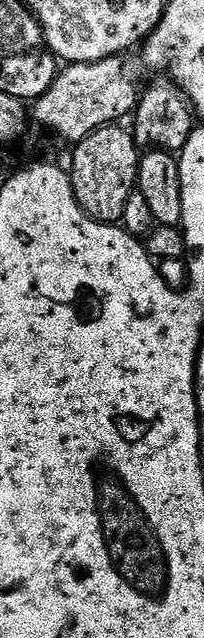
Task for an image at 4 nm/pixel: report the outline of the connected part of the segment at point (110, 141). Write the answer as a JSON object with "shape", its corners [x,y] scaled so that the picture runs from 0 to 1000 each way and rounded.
{"shape":[[[588,193],[529,194],[446,210],[426,210],[426,216],[407,216],[382,226],[353,227],[358,252],[328,257],[338,284],[358,288],[358,303],[387,317],[387,323],[446,343],[510,351],[588,353],[603,328],[623,323],[623,310],[642,310],[642,304],[672,292],[672,268],[696,248],[696,240],[652,219],[647,205],[627,199],[593,199],[613,197]]]}

